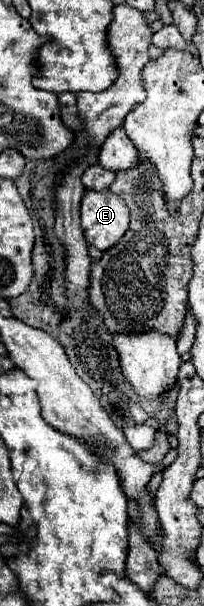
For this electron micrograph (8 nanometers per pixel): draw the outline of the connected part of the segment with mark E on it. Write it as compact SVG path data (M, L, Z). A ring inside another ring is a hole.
M85 191L81 199L81 229L89 245L105 251L129 229L129 209L125 201L107 191Z

